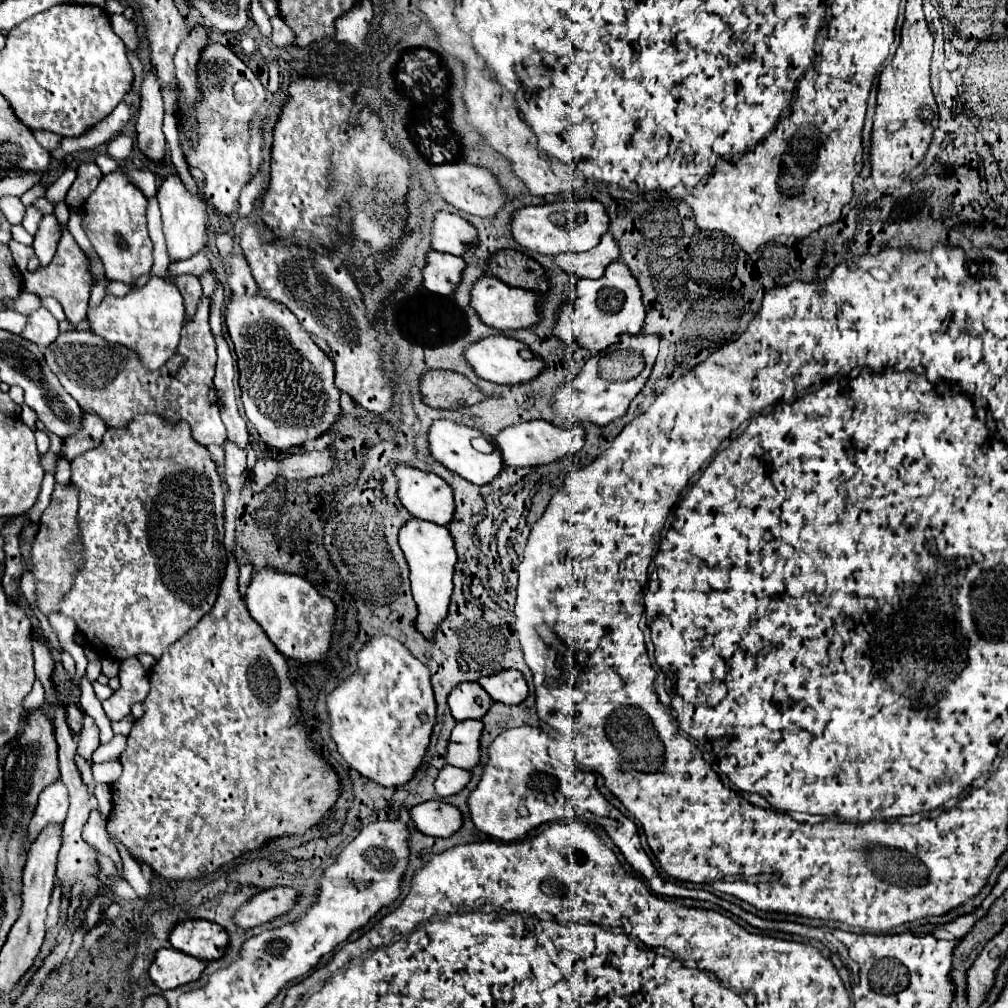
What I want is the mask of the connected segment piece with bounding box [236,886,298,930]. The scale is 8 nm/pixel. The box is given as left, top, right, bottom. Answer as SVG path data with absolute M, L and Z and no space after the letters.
M278 886L264 890L252 898L252 902L246 902L238 912L236 912L236 924L240 928L256 928L260 924L268 924L284 914L290 912L294 902L298 900L298 892L288 886Z

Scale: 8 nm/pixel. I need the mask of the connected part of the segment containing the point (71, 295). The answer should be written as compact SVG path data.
M62 230L62 240L58 244L58 250L56 250L56 256L52 258L52 262L48 266L38 268L36 272L24 274L24 290L34 292L40 298L44 298L44 296L56 298L62 304L62 308L74 328L84 320L92 284L94 284L94 276L90 272L90 262L86 258L84 250L76 244L76 240L72 238L72 234L68 230Z

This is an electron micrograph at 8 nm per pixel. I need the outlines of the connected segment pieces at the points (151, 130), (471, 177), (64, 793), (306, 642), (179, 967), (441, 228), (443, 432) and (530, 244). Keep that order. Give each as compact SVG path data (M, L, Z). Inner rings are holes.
M152 70L144 74L136 130L138 130L140 152L156 164L162 164L166 160L166 138L162 132L162 120L164 120L164 104L160 96L158 78Z
M454 162L454 164L432 166L432 178L436 180L436 186L442 198L462 212L468 212L480 218L494 218L504 208L502 204L502 196L506 196L504 188L500 186L500 182L490 170L484 170L468 162Z
M58 778L54 784L46 786L40 794L34 818L30 820L30 838L36 840L36 836L40 834L40 830L46 824L64 824L66 818L66 810L68 810L68 790L62 784L62 780Z
M264 566L248 586L246 606L250 616L262 626L264 634L284 656L300 664L328 660L330 640L336 622L336 606L302 576Z
M174 948L158 950L154 964L150 966L150 978L162 990L172 990L182 984L194 982L204 972L206 962Z
M438 212L432 226L432 248L438 252L462 256L472 244L478 244L478 230L458 214Z
M436 420L430 428L430 434L428 434L430 452L438 462L442 462L448 470L460 474L468 482L478 484L478 486L486 486L504 470L504 462L502 462L500 450L496 450L492 454L482 454L482 452L474 450L474 446L470 442L472 442L472 438L478 438L478 436L484 436L484 434L480 430L474 430L474 428L460 426L452 420Z
M596 200L580 202L554 202L544 206L526 206L516 212L512 220L512 234L516 242L528 250L558 256L562 252L588 252L600 242L602 234L608 230L610 218L606 208Z

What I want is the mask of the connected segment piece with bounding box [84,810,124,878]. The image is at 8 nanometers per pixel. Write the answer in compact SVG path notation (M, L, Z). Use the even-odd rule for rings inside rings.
M92 810L86 826L84 826L84 840L94 846L98 852L102 852L104 856L108 856L112 860L112 864L118 870L118 876L124 878L124 868L122 868L122 858L118 854L118 848L114 846L114 842L110 842L110 836L106 834L106 820L98 810Z

